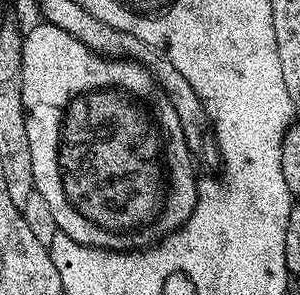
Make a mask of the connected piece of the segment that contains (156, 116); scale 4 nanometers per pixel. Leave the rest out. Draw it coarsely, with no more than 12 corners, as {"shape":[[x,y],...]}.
{"shape":[[44,21],[21,88],[58,233],[185,225],[193,146],[141,63]]}

